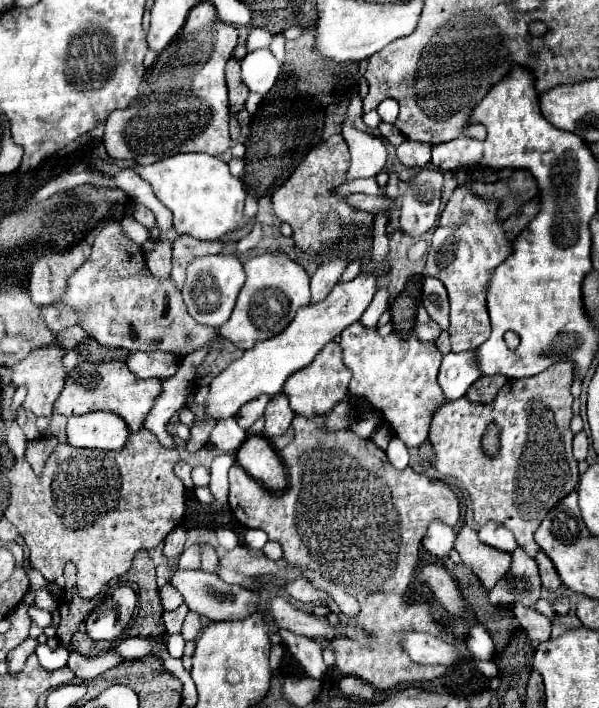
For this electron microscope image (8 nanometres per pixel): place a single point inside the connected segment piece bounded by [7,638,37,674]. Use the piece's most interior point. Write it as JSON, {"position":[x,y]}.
{"position":[16,660]}

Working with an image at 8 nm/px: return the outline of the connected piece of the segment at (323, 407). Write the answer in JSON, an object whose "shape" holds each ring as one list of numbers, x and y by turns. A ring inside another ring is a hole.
{"shape":[[329,342,317,356,315,360,295,372,283,386,285,394,289,396,289,402,291,402,291,408,295,414,301,414,305,418,311,418,311,416,325,416,327,412,331,412,341,400,347,398,349,394,349,380,351,380,351,370,343,364,343,350,337,342]]}

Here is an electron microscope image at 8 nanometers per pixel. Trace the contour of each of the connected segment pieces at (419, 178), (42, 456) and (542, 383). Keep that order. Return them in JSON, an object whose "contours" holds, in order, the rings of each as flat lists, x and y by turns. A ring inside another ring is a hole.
{"contours":[[[423,168,405,186,401,202,401,232,421,238,435,226,441,206,441,186,443,176,437,170]],[[45,436,41,440,33,440,27,444,27,462,31,464,31,468,39,474,43,470,43,464,47,462,47,456,51,456,51,452,57,446,57,438,55,436]],[[565,360,559,364,553,364,551,368,523,380,511,380,507,382,497,398,491,404,475,404,467,398,453,400,445,406,441,406,433,420,429,430,429,440,435,448,435,470,443,476,451,476,459,480,471,498,473,516,479,526,487,522,497,522,505,528,509,528,517,540,517,544,535,558,539,554,539,546,535,544,535,528,541,524,543,516,569,492,575,490,579,482,579,470,577,460,571,452,571,440,573,432,569,428,569,422,573,418,571,404,573,396,569,392,573,380,573,368],[495,424,499,430,499,452,497,456,487,456,481,446,481,436,485,434,487,426]]]}

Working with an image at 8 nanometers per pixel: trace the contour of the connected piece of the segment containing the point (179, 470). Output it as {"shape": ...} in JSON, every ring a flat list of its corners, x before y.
{"shape":[[179,460,179,462,175,464,175,474,183,480,183,484,185,484,187,490,193,490,193,482,191,482,191,466,189,466,187,462]]}

